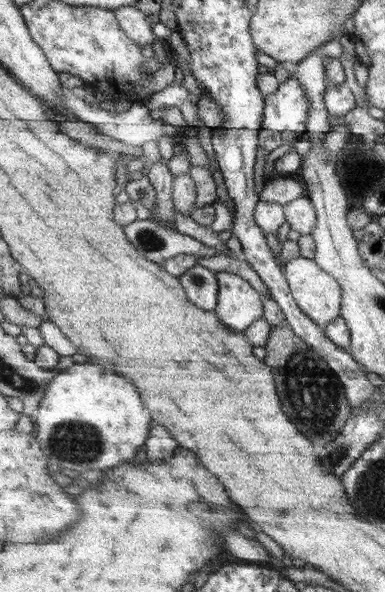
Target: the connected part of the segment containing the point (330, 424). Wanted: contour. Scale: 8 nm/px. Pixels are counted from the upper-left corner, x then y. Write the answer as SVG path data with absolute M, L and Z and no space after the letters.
M289 324L273 328L264 348L264 361L274 370L279 396L283 398L283 408L291 414L291 422L295 422L315 446L327 446L339 436L352 412L340 378L315 350L293 333Z

